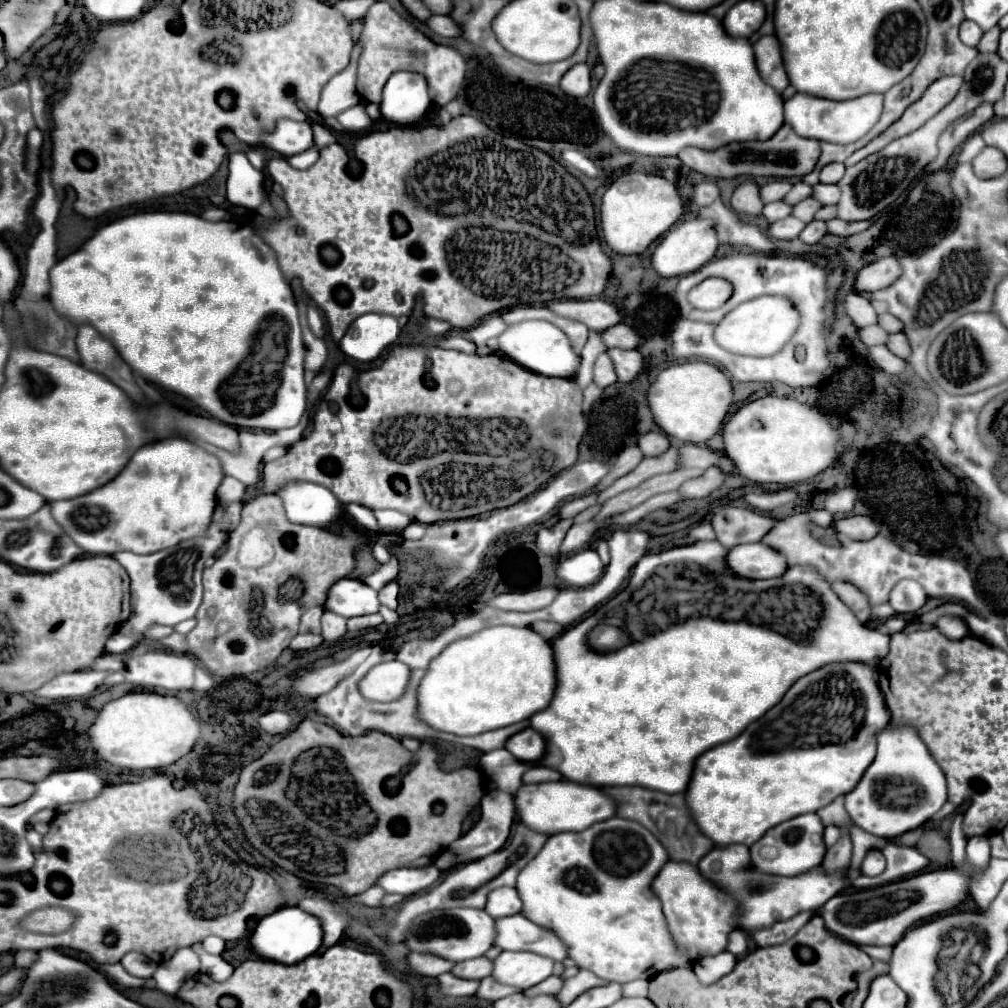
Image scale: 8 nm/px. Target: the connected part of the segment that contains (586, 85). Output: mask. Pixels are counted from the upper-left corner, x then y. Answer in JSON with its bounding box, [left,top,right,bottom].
[559,63,591,97]

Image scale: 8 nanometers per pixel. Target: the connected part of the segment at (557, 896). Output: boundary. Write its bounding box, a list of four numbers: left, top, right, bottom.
[517,817,691,983]

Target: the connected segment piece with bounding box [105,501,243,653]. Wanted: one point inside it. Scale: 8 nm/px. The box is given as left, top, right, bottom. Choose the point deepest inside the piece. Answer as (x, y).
(167, 588)

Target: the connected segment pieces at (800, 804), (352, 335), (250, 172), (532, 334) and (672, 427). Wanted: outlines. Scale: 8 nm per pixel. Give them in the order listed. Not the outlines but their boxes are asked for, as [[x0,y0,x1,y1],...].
[[685,663,889,847],[339,315,401,361],[226,152,264,207],[497,321,579,377],[647,361,733,445]]

